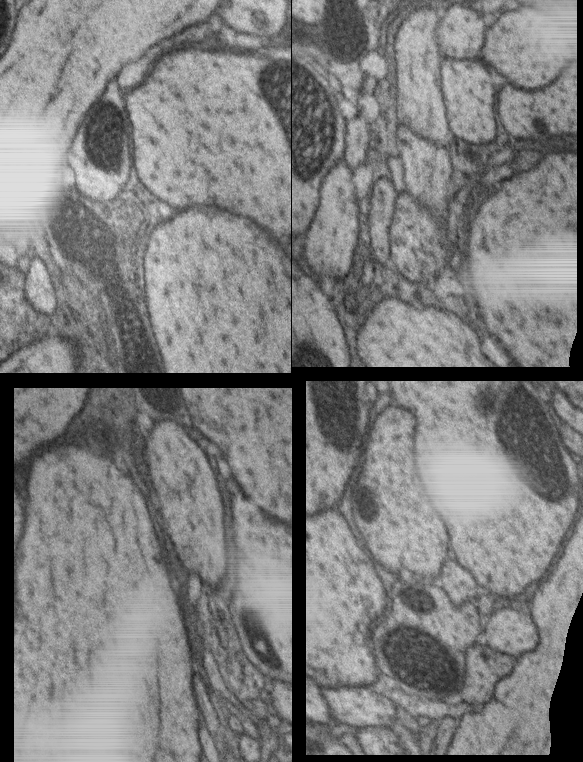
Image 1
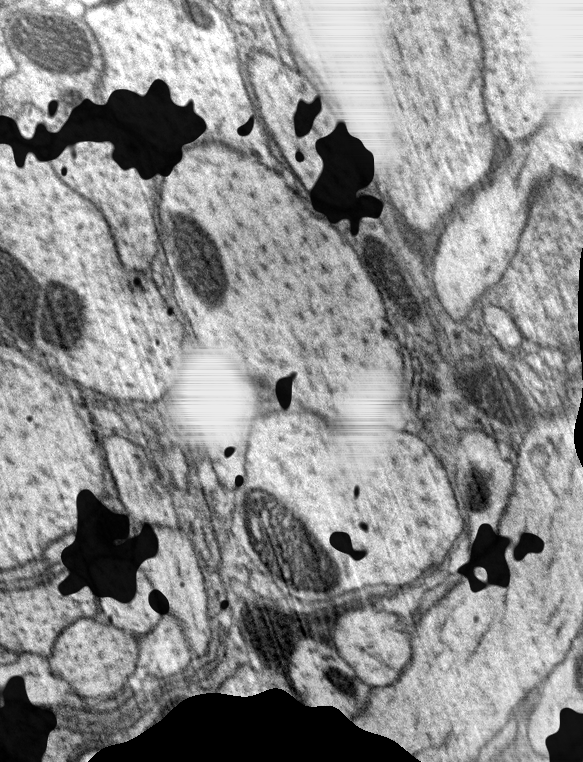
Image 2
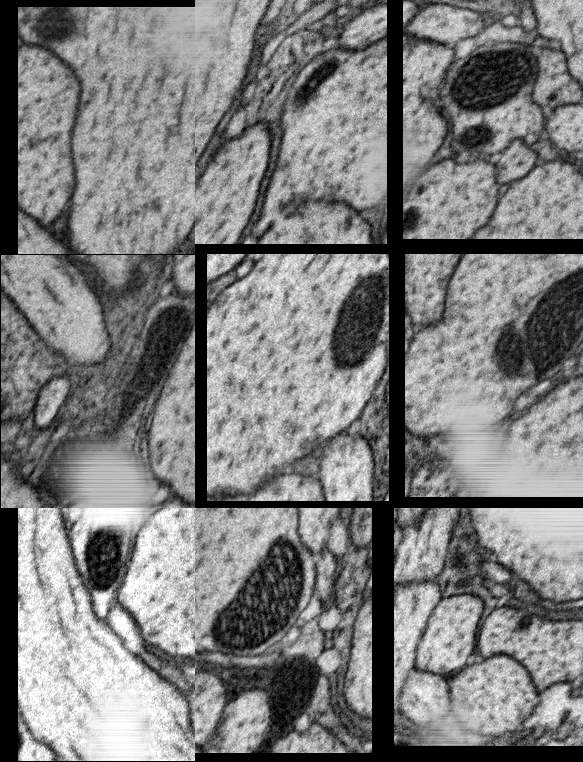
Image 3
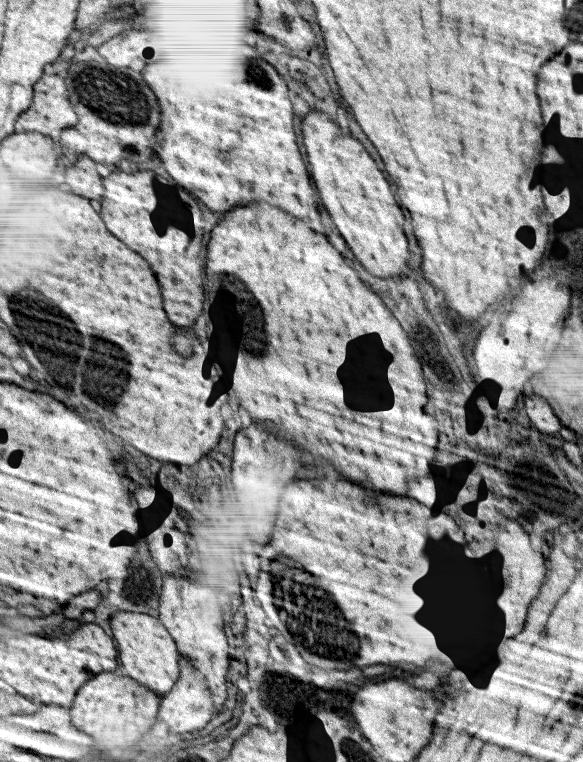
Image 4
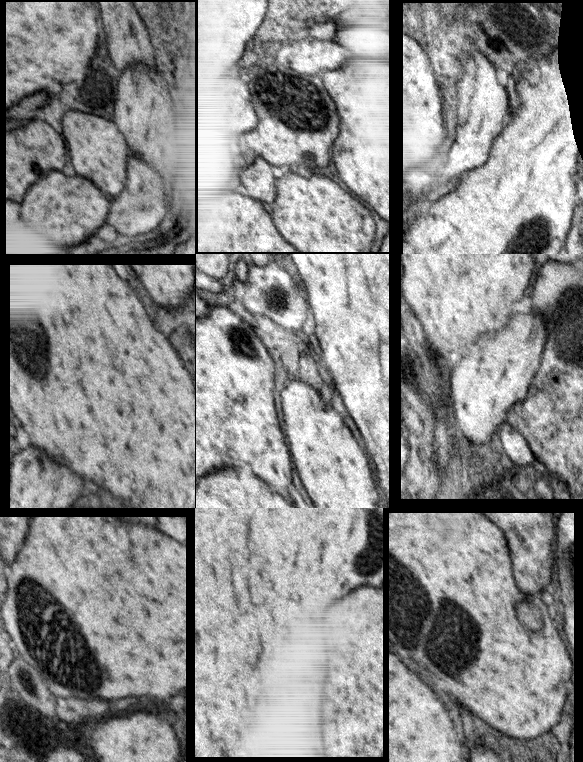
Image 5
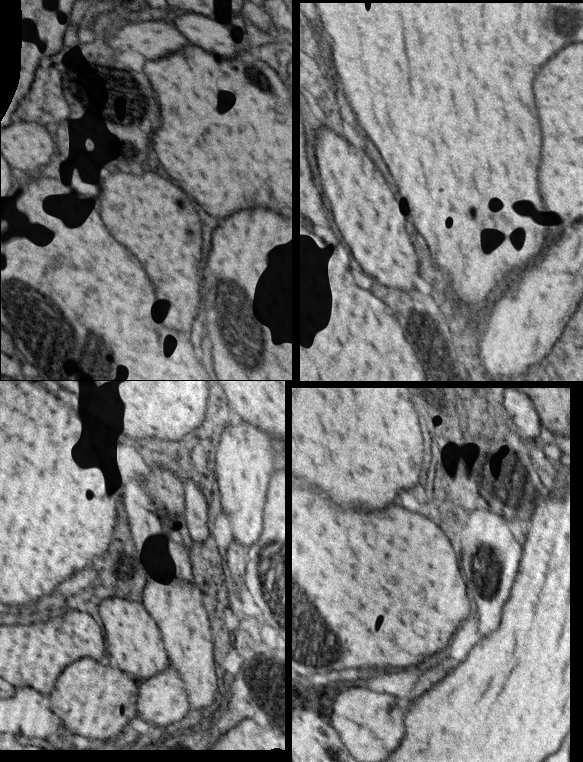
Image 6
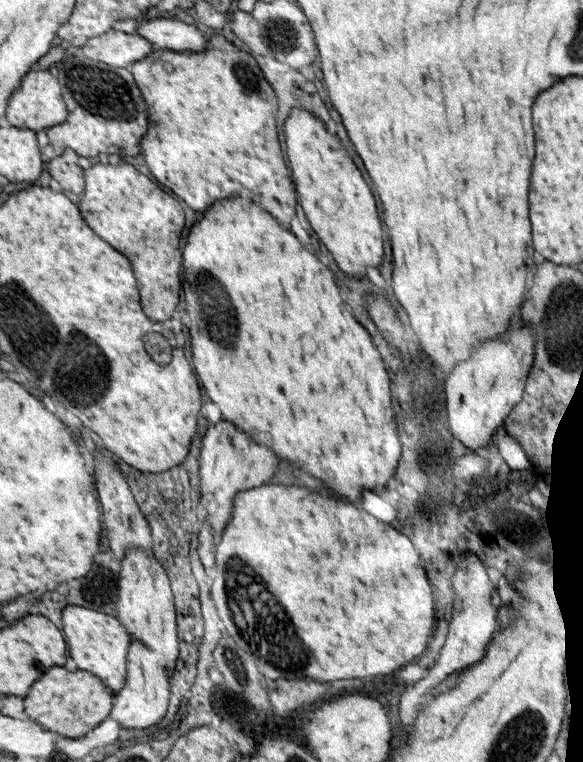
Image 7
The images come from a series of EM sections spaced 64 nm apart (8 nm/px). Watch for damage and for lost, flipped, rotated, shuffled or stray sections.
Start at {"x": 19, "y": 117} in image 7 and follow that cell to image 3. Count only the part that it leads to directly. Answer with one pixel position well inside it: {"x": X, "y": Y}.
{"x": 553, "y": 88}

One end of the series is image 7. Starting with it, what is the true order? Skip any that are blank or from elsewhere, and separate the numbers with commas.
7, 5, 4, 2, 6, 3, 1

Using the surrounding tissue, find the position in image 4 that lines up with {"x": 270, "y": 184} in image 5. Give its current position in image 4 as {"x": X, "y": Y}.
{"x": 97, "y": 182}

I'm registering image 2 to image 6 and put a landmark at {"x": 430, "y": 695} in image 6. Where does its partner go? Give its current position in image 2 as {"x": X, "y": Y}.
{"x": 427, "y": 610}

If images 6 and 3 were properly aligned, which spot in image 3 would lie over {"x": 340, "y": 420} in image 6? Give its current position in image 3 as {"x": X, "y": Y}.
{"x": 242, "y": 405}

